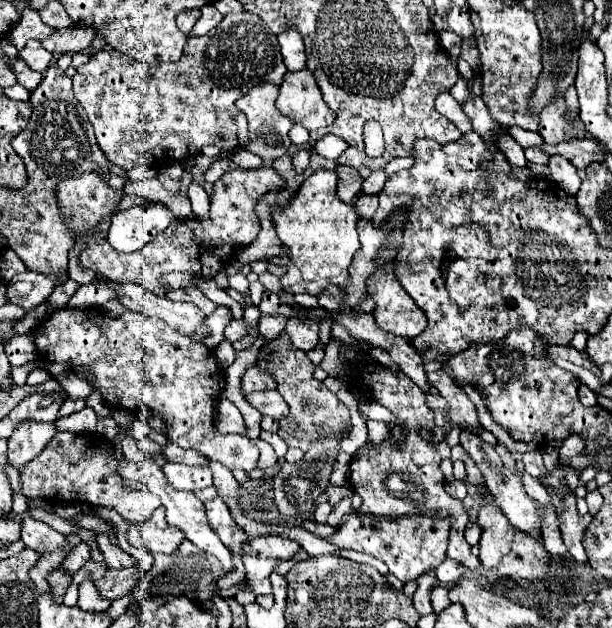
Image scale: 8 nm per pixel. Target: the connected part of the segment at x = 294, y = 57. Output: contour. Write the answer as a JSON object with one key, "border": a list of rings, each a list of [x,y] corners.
{"border":[[[290,27],[282,35],[278,35],[278,43],[282,47],[282,57],[284,57],[288,71],[306,69],[306,53],[304,53],[304,43],[302,43],[300,33],[296,33]]]}

